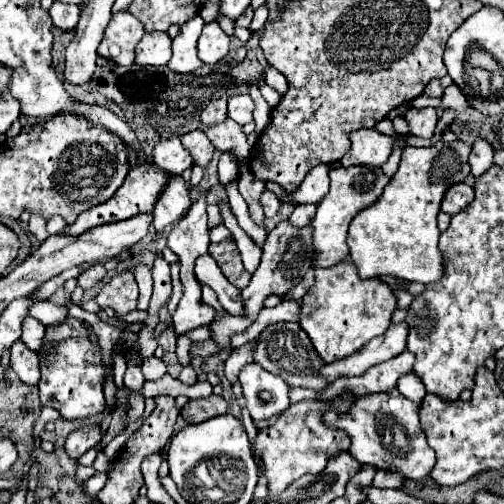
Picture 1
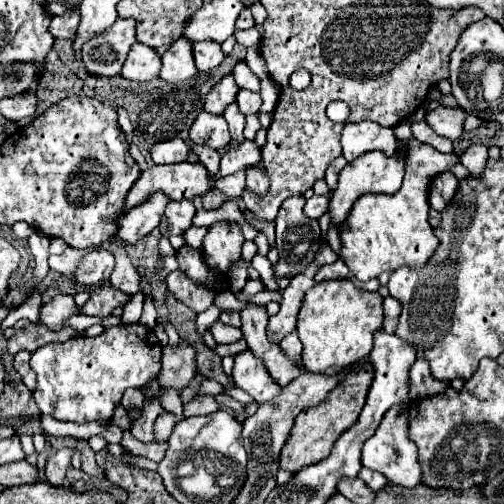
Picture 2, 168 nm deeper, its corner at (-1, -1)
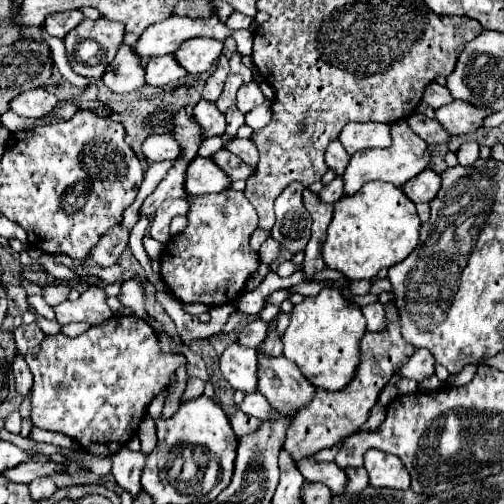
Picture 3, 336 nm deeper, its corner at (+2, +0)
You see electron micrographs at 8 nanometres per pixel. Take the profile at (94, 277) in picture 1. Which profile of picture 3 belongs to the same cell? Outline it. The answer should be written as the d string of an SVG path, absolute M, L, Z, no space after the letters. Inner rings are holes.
M115 225L113 229L109 229L105 237L101 237L101 241L89 251L85 259L71 259L69 255L61 255L61 253L53 255L53 259L55 263L61 263L65 267L83 267L83 269L111 267L117 263L119 255L127 247L127 241L129 241L129 231L123 229L121 225Z

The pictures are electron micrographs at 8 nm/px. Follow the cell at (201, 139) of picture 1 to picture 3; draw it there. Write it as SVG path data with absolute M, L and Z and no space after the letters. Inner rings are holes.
M221 147L213 157L211 157L213 161L215 161L215 165L231 179L231 181L237 181L237 179L247 179L253 171L247 167L247 165L243 165L231 151L227 151L225 147Z

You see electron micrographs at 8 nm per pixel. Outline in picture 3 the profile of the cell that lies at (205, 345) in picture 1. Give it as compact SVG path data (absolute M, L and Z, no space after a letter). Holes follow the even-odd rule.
M259 319L257 321L249 321L243 327L243 331L239 333L237 343L243 345L243 347L257 347L257 345L261 345L265 335L267 335L267 327L269 327L269 323L265 323L265 321L259 321Z

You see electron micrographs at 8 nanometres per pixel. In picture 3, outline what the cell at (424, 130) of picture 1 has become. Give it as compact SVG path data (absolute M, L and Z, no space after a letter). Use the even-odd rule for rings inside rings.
M453 101L435 111L435 119L449 135L461 135L479 129L485 115L487 113L483 109L477 109L465 101Z

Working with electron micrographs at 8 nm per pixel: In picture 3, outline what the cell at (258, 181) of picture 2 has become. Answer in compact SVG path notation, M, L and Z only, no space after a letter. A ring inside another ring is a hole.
M233 139L231 143L225 143L225 149L229 149L231 153L235 153L247 167L251 165L253 169L257 169L259 163L259 153L257 153L257 145L253 145L255 141L251 139Z

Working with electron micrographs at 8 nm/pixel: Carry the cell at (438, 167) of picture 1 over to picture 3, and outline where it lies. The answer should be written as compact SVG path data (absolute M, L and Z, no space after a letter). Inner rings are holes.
M379 181L367 183L353 197L343 197L335 203L333 221L323 243L323 261L351 281L373 279L379 269L397 265L419 245L419 227L415 203L409 201L401 187Z

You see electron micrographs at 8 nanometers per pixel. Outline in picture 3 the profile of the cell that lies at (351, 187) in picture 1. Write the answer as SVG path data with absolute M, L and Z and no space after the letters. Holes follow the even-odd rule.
M397 121L397 125L390 125L392 144L389 148L376 148L361 151L351 155L351 161L343 173L343 187L345 195L355 195L365 183L369 181L391 181L393 185L401 187L415 175L419 175L429 165L429 147L417 135L411 133L405 121Z

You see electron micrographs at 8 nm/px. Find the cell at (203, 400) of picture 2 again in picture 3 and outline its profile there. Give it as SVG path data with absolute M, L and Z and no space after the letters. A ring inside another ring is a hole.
M195 377L189 379L189 381L187 381L187 389L185 389L183 397L181 397L181 403L189 401L189 399L195 399L195 397L201 397L201 395L203 395L203 389L205 389L205 381L195 379Z

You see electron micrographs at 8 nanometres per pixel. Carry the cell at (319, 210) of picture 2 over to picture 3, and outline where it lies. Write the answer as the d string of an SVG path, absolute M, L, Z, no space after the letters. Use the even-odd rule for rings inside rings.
M337 177L337 179L333 179L329 185L325 185L323 189L321 189L321 193L319 193L319 199L323 201L323 203L335 203L335 201L339 201L343 197L343 181Z

